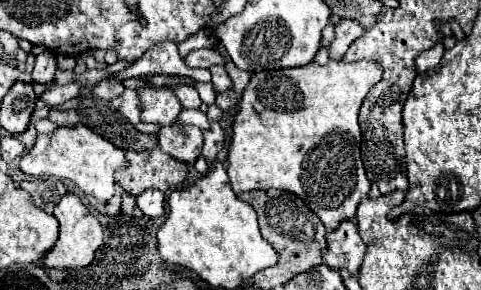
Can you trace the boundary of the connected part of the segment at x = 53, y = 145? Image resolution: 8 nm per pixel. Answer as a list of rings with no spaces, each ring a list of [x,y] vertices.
[[[61,126],[51,134],[37,136],[35,146],[21,156],[21,170],[29,176],[41,178],[41,176],[55,176],[55,178],[67,178],[75,182],[85,194],[95,196],[97,200],[109,200],[115,192],[113,174],[117,168],[125,166],[127,160],[123,156],[123,150],[113,146],[111,142],[103,140],[95,132],[91,132],[87,126]]]

